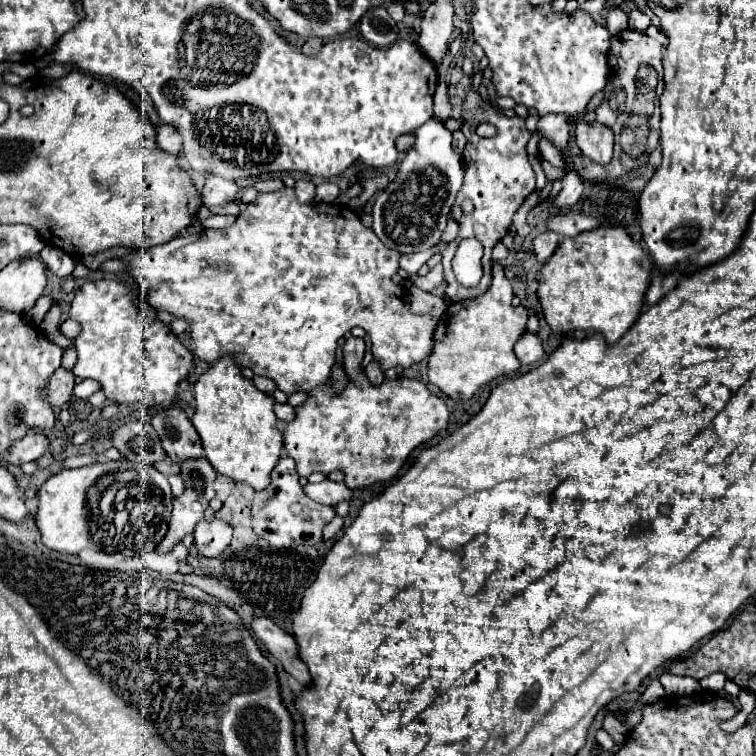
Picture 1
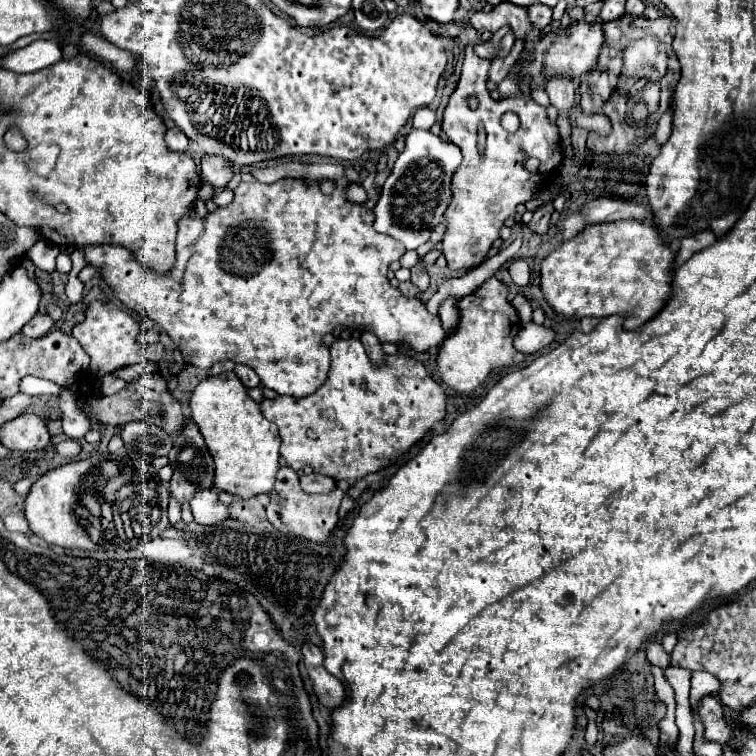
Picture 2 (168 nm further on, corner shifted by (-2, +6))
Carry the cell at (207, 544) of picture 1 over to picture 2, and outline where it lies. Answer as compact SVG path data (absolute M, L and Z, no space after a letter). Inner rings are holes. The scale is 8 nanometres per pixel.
M199 490L191 502L191 512L197 524L203 526L217 526L229 518L227 506L219 502L215 492Z

